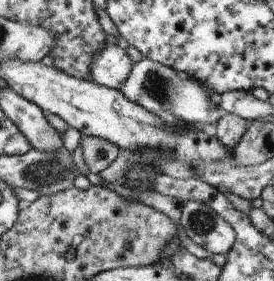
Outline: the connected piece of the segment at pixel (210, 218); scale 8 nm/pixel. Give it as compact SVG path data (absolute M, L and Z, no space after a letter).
M197 200L181 203L180 224L188 237L213 255L228 254L235 241L233 228L208 205Z

